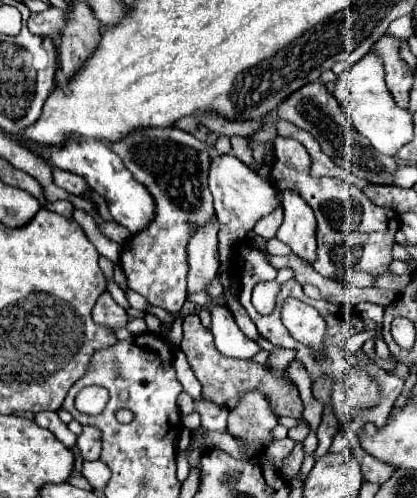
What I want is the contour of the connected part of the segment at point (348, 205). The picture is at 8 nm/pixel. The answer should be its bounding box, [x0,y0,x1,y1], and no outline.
[272,137,400,277]

